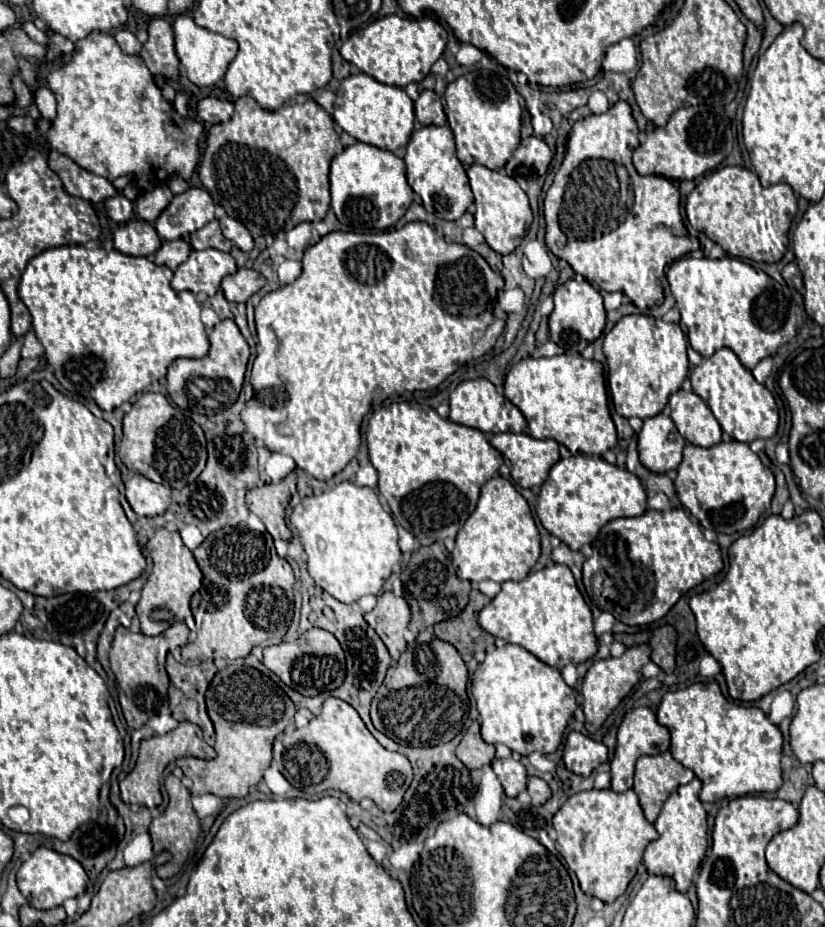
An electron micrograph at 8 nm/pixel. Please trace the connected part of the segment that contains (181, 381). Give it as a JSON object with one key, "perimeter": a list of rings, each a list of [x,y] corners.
{"perimeter":[[[223,319],[209,333],[211,349],[201,359],[175,359],[167,371],[167,393],[173,403],[181,409],[201,413],[201,415],[217,415],[229,405],[233,405],[239,397],[245,367],[249,361],[249,345],[243,339],[239,327],[233,319]]]}

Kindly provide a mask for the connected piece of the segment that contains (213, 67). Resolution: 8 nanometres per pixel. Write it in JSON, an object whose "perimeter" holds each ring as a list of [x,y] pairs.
{"perimeter":[[[177,15],[175,17],[173,33],[175,33],[177,55],[185,67],[185,73],[187,73],[191,83],[195,83],[197,87],[209,87],[209,85],[215,85],[219,79],[225,77],[225,71],[227,71],[229,63],[235,59],[237,49],[239,49],[233,39],[227,39],[219,33],[211,33],[211,31],[199,27],[189,15]]]}

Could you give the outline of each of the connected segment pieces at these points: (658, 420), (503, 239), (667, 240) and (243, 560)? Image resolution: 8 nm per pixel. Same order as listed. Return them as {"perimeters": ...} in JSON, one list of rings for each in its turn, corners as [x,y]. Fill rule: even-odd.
{"perimeters":[[[[659,413],[643,421],[639,433],[639,457],[641,463],[655,473],[677,469],[681,463],[685,439],[679,435],[671,417]]],[[[471,165],[467,169],[467,175],[471,181],[471,189],[475,195],[475,207],[477,207],[475,209],[475,229],[483,233],[487,245],[493,251],[497,251],[499,255],[511,253],[521,243],[521,239],[525,237],[533,221],[533,213],[531,213],[525,191],[517,185],[517,181],[513,181],[513,177],[501,175],[483,165]]],[[[617,101],[615,105],[609,107],[609,111],[601,113],[601,115],[589,115],[581,121],[577,121],[571,129],[571,135],[569,135],[569,141],[567,141],[567,153],[565,153],[565,159],[559,167],[559,171],[555,173],[555,179],[553,179],[553,185],[549,187],[547,195],[545,195],[545,221],[547,221],[547,233],[545,233],[545,243],[549,247],[549,251],[559,257],[559,259],[565,259],[573,269],[575,273],[587,277],[597,289],[601,291],[623,291],[641,311],[647,311],[655,305],[661,305],[663,303],[663,287],[661,287],[661,277],[665,275],[665,267],[669,263],[673,263],[675,259],[683,257],[693,251],[700,248],[700,242],[696,237],[687,233],[687,227],[683,223],[683,217],[681,217],[681,211],[679,211],[679,189],[665,177],[657,177],[657,175],[639,175],[631,163],[631,153],[637,149],[639,145],[639,129],[637,129],[637,123],[631,115],[631,107],[627,101]]],[[[223,527],[211,533],[193,551],[197,565],[201,565],[201,571],[203,571],[203,587],[199,591],[201,593],[199,611],[203,613],[201,625],[205,627],[209,635],[209,645],[213,647],[215,657],[223,657],[229,661],[245,659],[255,645],[263,643],[265,639],[281,641],[289,629],[289,623],[293,619],[291,597],[293,597],[295,575],[291,565],[285,559],[281,559],[277,551],[269,553],[269,547],[273,547],[273,539],[267,533],[255,533],[247,527],[235,527],[235,529]]]]}

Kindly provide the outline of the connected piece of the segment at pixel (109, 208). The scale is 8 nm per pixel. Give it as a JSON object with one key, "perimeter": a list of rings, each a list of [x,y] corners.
{"perimeter":[[[115,195],[115,197],[105,199],[105,211],[107,211],[107,215],[109,215],[113,221],[125,223],[125,221],[131,219],[133,205],[131,205],[131,201],[129,201],[125,195]]]}

